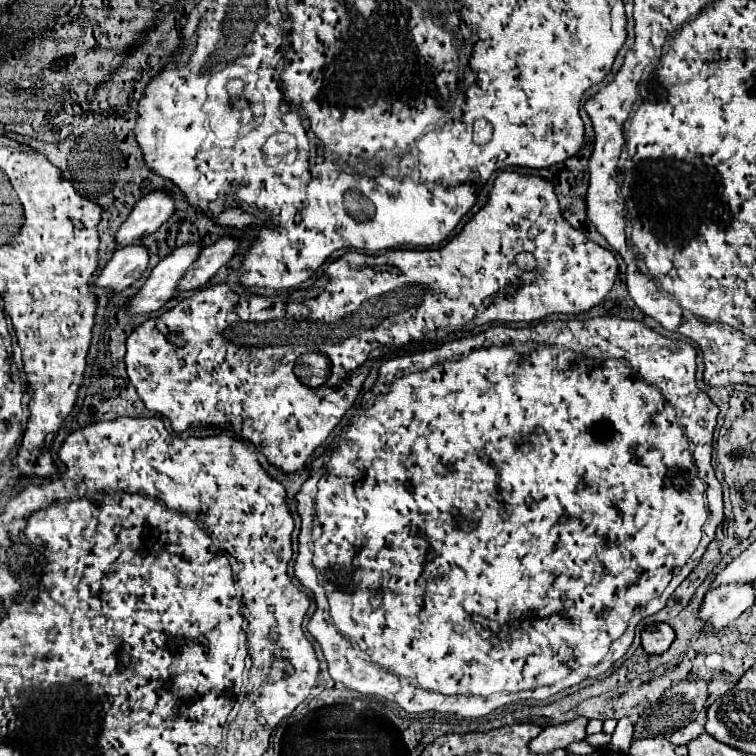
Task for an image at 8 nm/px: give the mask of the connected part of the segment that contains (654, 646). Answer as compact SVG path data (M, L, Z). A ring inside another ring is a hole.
M651 623L641 633L641 645L649 655L665 653L675 641L675 631L667 623Z

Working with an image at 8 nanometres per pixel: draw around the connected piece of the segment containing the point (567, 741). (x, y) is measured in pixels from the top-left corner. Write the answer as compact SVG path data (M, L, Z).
M577 717L573 721L565 721L553 727L545 727L539 737L535 737L529 747L535 753L551 753L555 749L565 749L575 741L585 739L585 727L587 727L587 717Z

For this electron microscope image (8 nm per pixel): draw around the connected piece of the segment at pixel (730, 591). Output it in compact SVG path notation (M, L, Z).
M727 583L711 589L699 609L699 619L723 629L755 603L753 583Z

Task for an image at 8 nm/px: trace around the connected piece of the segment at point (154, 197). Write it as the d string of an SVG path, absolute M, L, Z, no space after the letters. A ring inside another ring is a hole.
M155 191L139 199L125 219L125 223L115 233L115 243L119 247L133 245L147 235L155 233L175 211L175 201L171 195Z

